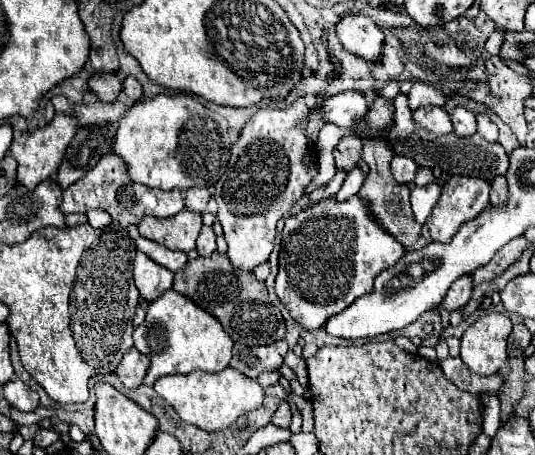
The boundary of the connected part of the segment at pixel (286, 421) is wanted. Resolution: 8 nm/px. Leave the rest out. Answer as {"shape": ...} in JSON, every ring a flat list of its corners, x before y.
{"shape":[[282,401,280,407,276,409,274,417,272,417,272,423,278,425,278,427,288,427,288,425,290,425,290,417,292,417,292,413,290,413,290,405,288,405,286,401]]}

